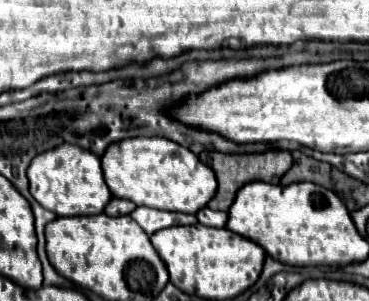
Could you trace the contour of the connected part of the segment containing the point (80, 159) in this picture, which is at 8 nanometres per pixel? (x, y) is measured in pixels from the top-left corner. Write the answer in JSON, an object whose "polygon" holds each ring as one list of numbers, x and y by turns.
{"polygon":[[63,143,61,147,55,147,51,151,39,153,29,169,27,177,31,183,31,195,49,211,55,211,57,215,95,215,103,213,105,205,111,199,111,191,105,185,101,161,95,153,89,149]]}

